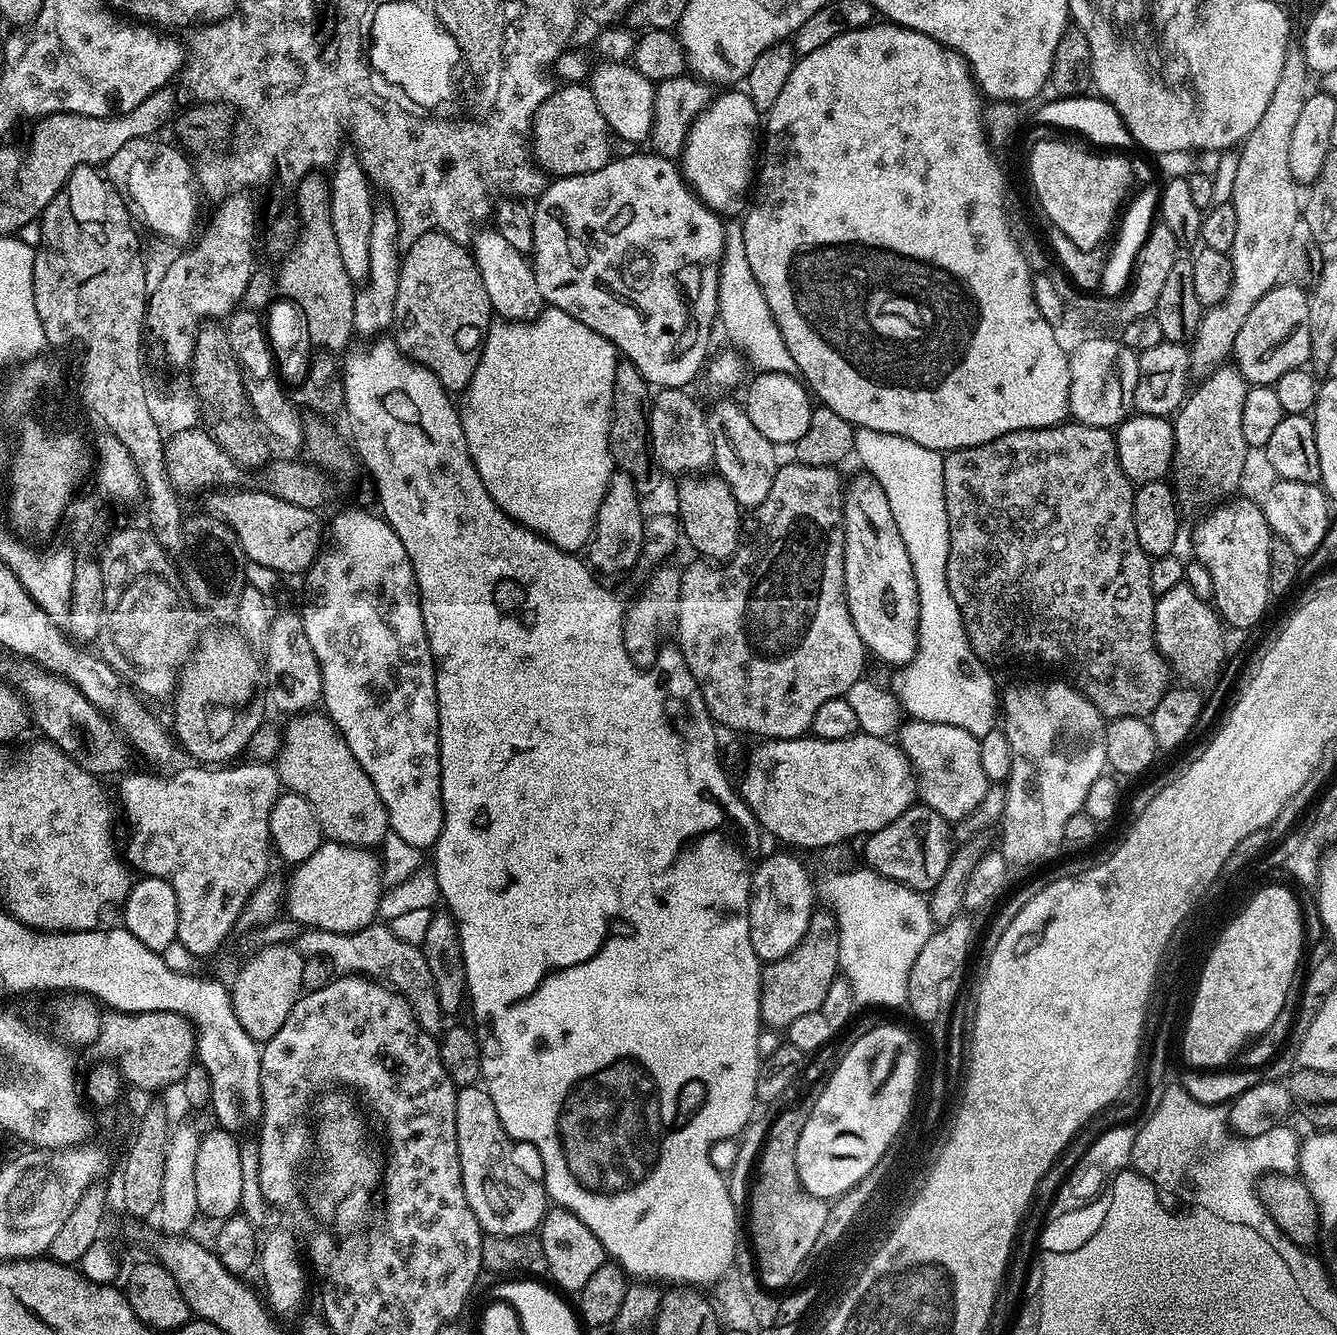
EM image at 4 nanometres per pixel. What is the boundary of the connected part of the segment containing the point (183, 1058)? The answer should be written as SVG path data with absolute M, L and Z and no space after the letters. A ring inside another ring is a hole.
M138 1012L119 1017L120 1036L112 1040L116 1047L115 1063L119 1065L123 1079L136 1088L145 1088L152 1092L155 1088L168 1088L171 1084L179 1085L187 1072L191 1070L196 1054L196 1029L192 1021L177 1012Z

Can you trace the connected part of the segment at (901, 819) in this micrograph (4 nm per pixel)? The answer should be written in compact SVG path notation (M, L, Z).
M923 802L913 803L894 822L882 826L882 830L871 833L863 841L867 867L907 888L927 894L932 891L938 878L946 871L946 862L950 862L954 851L954 836L949 821L929 808Z

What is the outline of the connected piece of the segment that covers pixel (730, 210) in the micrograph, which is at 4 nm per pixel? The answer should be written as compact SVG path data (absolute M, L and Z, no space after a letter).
M736 90L721 91L724 93L717 100L715 97L701 110L690 126L682 153L682 175L688 187L721 218L736 218L745 211L745 200L754 184L758 133L762 128L761 113L757 112L754 102L750 102L747 91L732 91Z

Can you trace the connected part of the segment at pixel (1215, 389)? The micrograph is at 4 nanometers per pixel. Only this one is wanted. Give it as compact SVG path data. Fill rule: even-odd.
M1221 366L1197 384L1174 416L1176 448L1171 471L1180 475L1174 488L1181 505L1211 505L1227 497L1228 488L1239 489L1242 462L1249 450L1246 438L1242 438L1242 402L1246 402L1249 390L1244 377L1235 367Z

